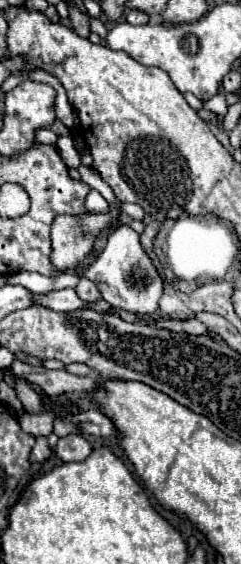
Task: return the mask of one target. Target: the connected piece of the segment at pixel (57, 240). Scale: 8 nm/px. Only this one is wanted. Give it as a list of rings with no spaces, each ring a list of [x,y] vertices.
[[[108,204],[108,212],[84,212],[84,214],[76,214],[76,216],[58,214],[58,218],[54,218],[54,226],[50,228],[52,266],[58,272],[76,270],[80,266],[82,258],[86,258],[86,254],[90,254],[90,250],[94,248],[94,238],[98,238],[98,234],[102,234],[102,232],[110,232],[112,228],[116,228],[120,224],[120,216],[122,216],[122,210],[118,204]]]

